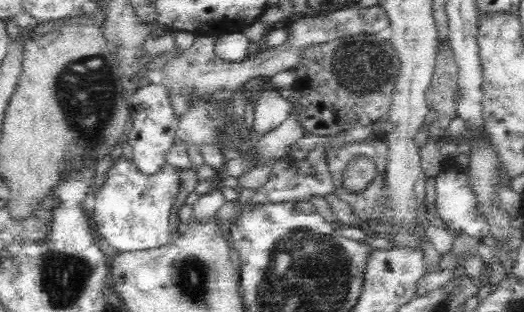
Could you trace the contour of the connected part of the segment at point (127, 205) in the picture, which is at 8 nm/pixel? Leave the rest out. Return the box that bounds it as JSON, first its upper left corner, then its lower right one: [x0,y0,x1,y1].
[93,152,179,253]

